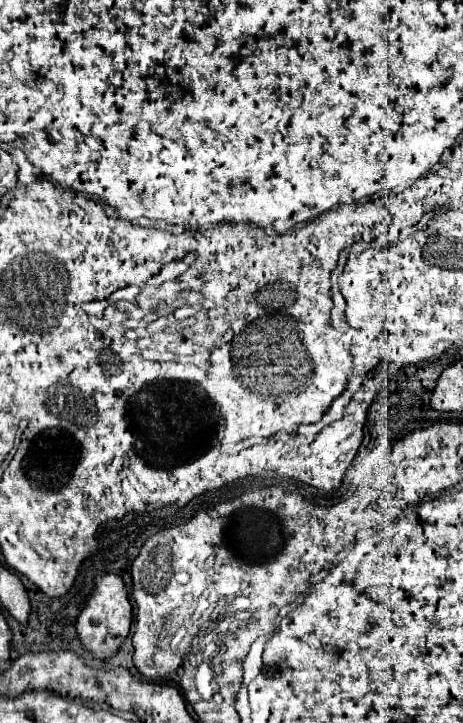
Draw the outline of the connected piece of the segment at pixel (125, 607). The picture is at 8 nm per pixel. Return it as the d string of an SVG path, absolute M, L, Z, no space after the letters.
M102 573L94 579L94 589L88 595L86 607L82 609L80 617L76 619L76 629L86 645L88 651L92 651L96 657L106 659L110 657L126 639L128 627L132 619L132 605L128 601L128 591L124 585L124 579L116 573Z

